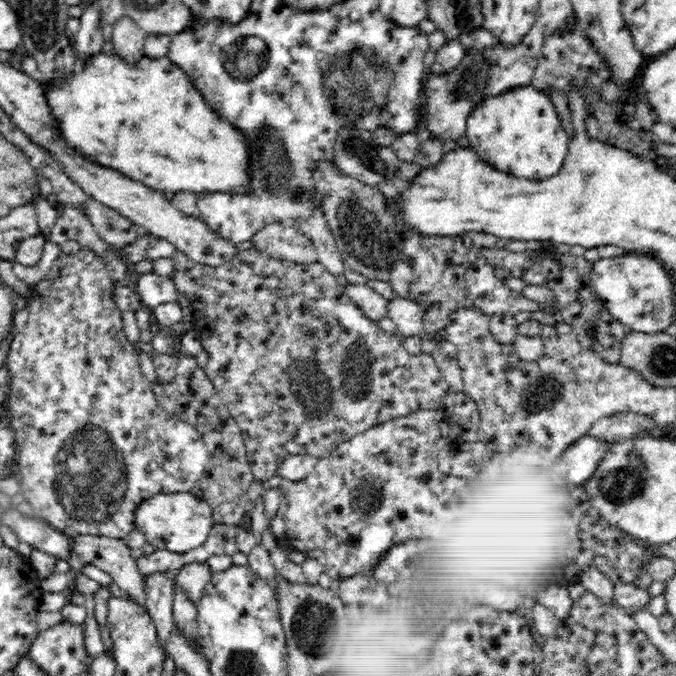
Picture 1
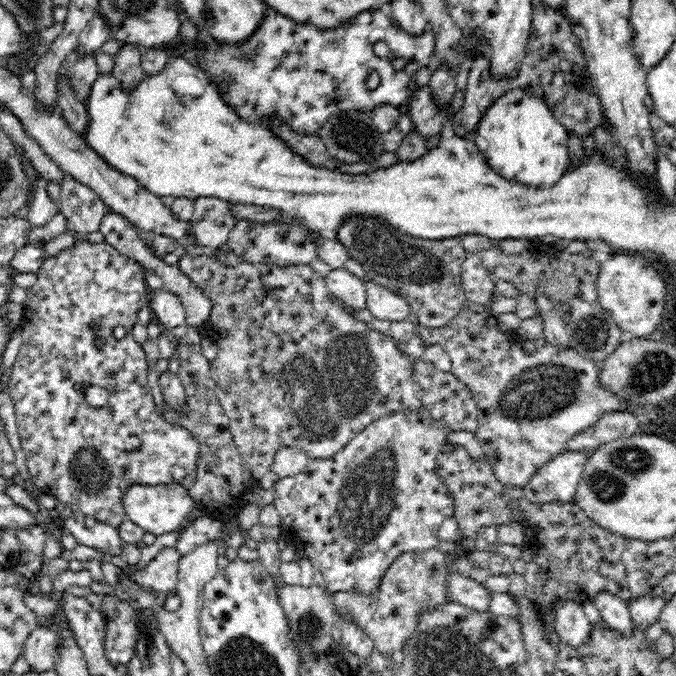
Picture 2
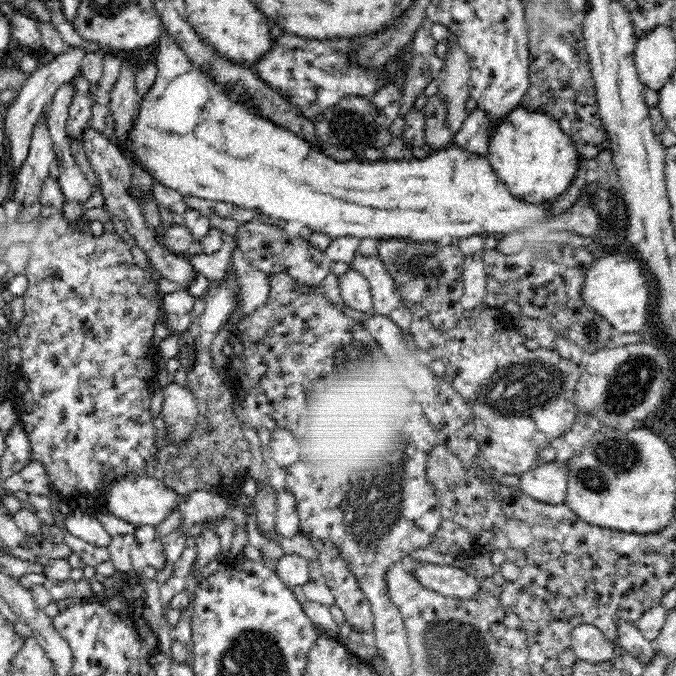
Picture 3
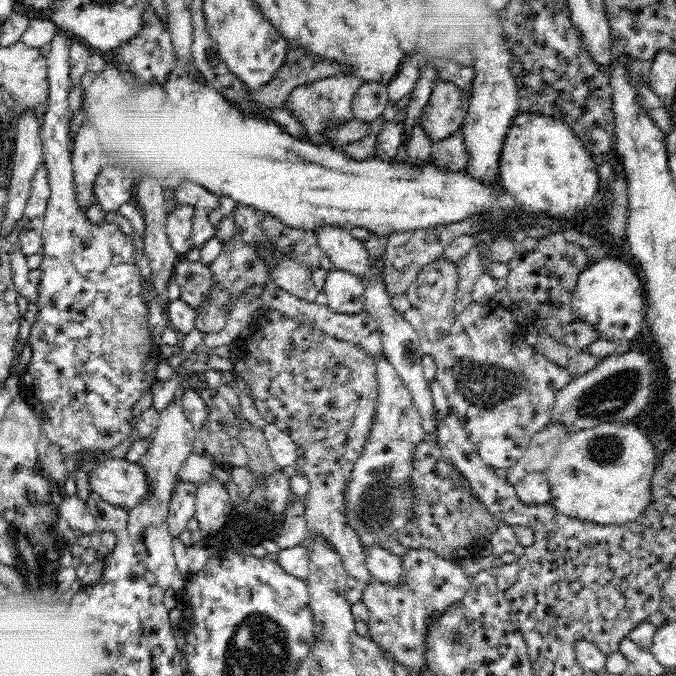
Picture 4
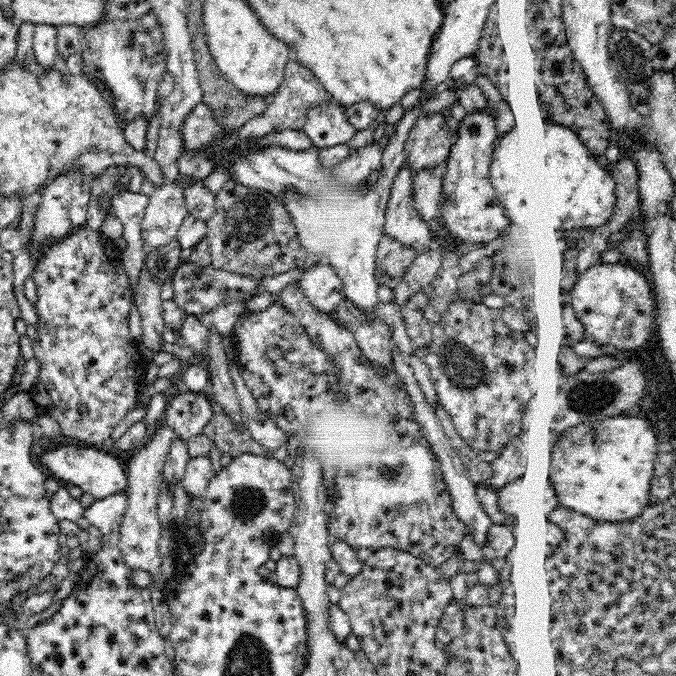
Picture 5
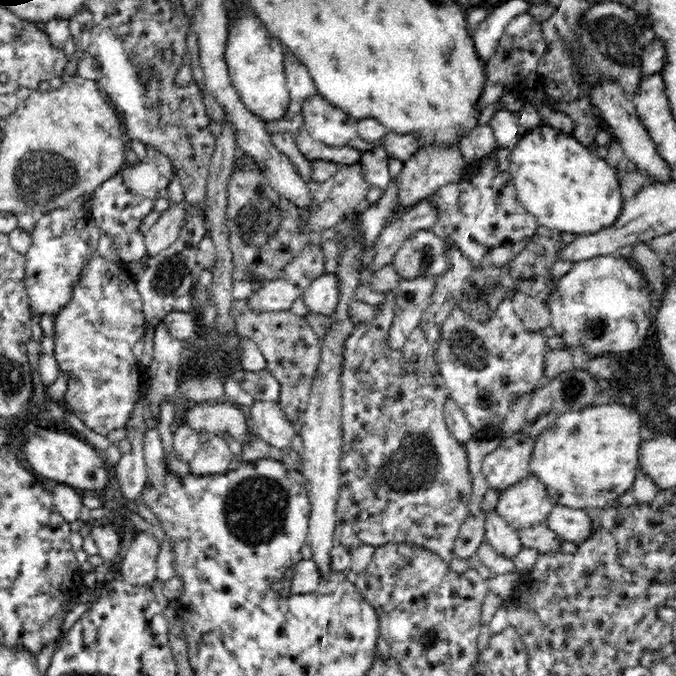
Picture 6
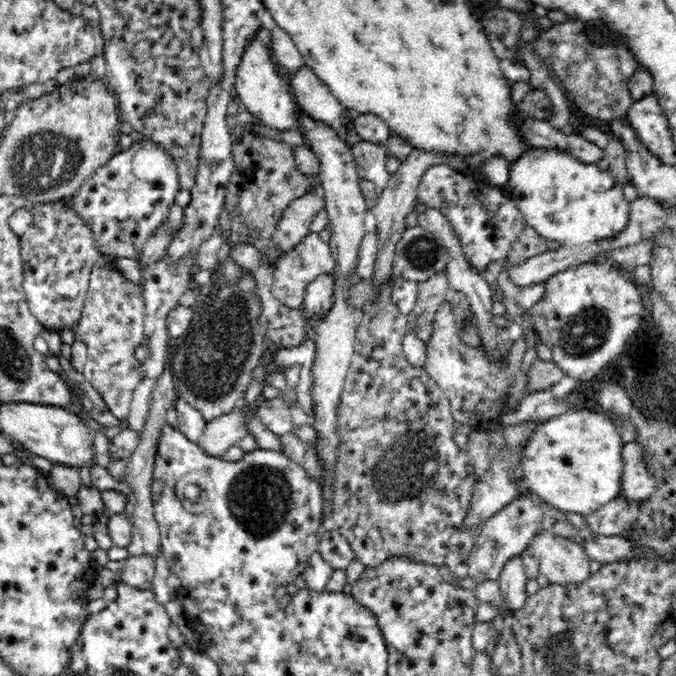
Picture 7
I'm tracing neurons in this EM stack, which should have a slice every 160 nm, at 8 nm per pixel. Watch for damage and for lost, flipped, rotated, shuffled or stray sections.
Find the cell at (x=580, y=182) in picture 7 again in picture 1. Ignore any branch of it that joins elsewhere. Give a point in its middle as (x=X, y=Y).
(x=519, y=131)

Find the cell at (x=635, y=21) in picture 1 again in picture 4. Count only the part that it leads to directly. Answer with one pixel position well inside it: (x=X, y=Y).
(x=666, y=68)

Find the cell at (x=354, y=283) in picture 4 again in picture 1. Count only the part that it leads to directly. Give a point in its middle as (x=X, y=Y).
(x=377, y=308)

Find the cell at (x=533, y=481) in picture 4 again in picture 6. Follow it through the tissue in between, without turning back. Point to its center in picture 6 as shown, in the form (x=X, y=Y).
(x=527, y=504)

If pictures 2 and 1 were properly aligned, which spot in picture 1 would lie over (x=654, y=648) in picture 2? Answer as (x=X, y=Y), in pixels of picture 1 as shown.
(x=652, y=647)

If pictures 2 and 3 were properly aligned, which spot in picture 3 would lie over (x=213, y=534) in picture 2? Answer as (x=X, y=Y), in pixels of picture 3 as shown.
(x=212, y=535)

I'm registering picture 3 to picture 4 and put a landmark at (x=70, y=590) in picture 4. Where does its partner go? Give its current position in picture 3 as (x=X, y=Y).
(x=72, y=585)

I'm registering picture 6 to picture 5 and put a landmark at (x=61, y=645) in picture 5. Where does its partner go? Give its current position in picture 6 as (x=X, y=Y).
(x=72, y=652)

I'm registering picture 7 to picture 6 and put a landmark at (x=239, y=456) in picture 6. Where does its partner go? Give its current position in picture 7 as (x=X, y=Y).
(x=242, y=449)

